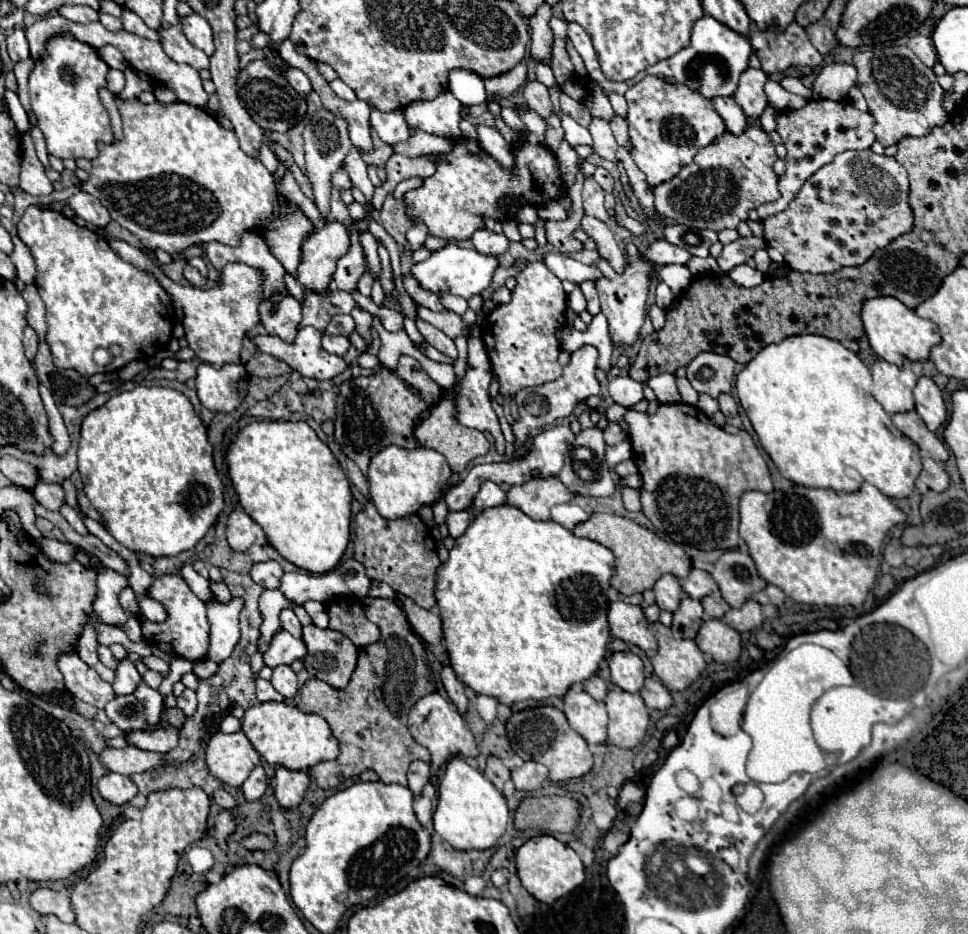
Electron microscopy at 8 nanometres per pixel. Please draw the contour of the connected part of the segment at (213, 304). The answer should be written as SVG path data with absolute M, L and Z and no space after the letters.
M109 239L111 249L125 259L127 263L147 271L147 275L155 275L163 289L171 295L175 307L183 309L183 327L185 339L195 355L211 365L225 365L225 363L241 363L239 349L245 333L259 323L259 303L263 301L263 275L255 271L255 267L247 267L245 263L227 263L219 273L219 281L213 289L197 289L197 287L183 287L171 281L141 249L131 247L125 241Z

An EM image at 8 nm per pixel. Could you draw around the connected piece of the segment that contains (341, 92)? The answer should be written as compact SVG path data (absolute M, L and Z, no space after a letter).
M333 79L333 81L329 83L329 87L331 87L341 99L345 99L345 101L355 101L355 93L353 93L341 79Z

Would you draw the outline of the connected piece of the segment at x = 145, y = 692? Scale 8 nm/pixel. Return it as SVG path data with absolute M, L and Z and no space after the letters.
M145 681L139 683L137 691L133 693L145 707L145 723L149 727L157 725L159 723L159 713L161 713L161 707L163 707L163 697L157 689L151 689L145 685Z

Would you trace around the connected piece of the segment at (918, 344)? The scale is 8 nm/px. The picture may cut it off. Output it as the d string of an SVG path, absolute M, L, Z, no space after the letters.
M895 297L867 299L863 303L863 327L869 337L871 349L887 363L893 363L899 367L903 365L903 359L909 359L909 361L929 359L929 351L941 343L939 327L933 321L917 317L915 311L905 307Z

